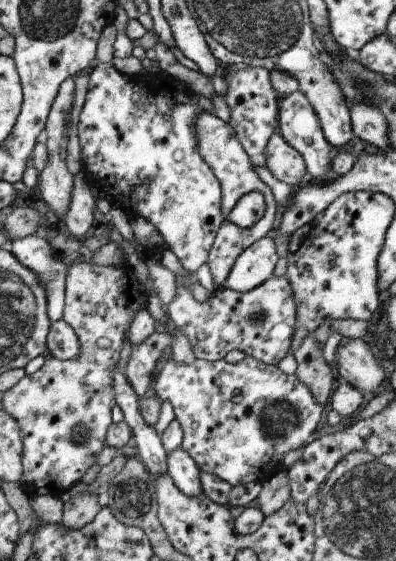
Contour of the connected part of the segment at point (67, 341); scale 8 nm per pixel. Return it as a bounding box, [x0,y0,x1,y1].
[45,319,80,360]

